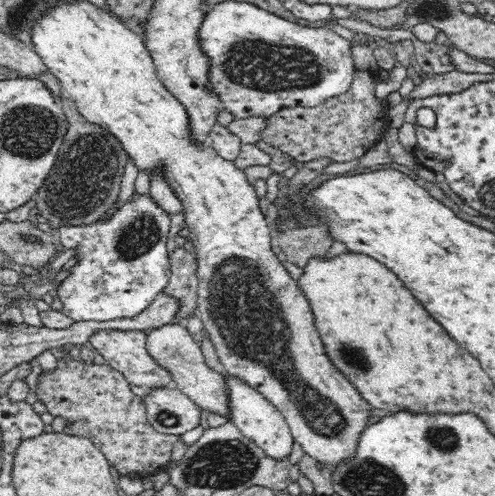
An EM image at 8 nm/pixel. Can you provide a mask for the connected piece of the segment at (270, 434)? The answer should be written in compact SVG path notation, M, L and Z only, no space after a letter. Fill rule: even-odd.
M228 373L224 374L224 379L228 387L228 406L231 410L229 420L242 431L244 436L264 449L272 459L288 459L294 440L285 416L262 393L244 383L244 380L239 380Z

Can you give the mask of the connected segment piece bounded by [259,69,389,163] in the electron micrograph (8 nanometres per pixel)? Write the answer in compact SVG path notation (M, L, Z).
M356 69L350 88L341 95L332 97L325 104L312 108L283 108L267 117L265 129L259 132L261 140L303 163L322 156L333 162L360 159L372 146L376 146L389 127L389 107L384 100L376 97L376 84L378 76Z

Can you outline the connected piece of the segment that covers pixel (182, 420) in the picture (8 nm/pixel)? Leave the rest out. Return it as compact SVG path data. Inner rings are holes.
M173 386L152 389L141 399L156 432L180 437L201 424L200 406Z

